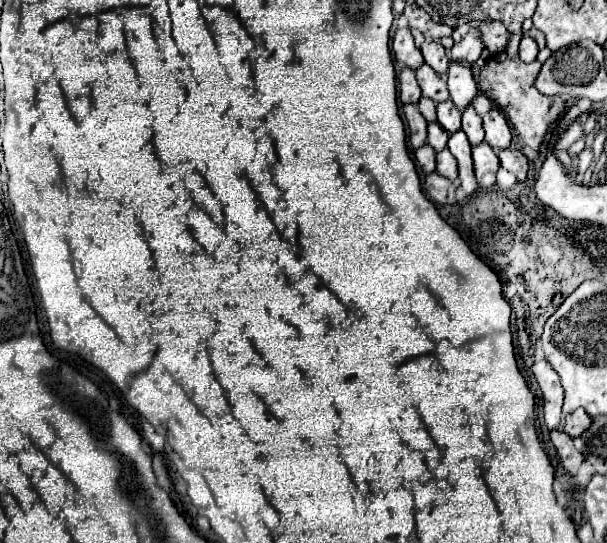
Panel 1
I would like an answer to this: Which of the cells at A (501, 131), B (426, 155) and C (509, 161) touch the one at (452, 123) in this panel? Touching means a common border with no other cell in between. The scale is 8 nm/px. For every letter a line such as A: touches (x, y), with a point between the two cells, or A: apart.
A: apart
B: apart
C: apart

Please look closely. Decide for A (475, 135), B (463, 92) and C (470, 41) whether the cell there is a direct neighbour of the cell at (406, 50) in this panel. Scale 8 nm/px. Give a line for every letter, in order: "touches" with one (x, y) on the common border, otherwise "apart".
A: apart
B: apart
C: apart

